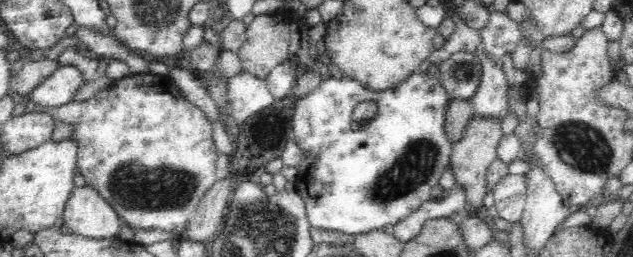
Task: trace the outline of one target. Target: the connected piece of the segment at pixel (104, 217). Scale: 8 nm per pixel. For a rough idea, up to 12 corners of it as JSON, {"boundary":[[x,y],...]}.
{"boundary":[[88,184],[73,189],[65,233],[115,238],[116,211]]}

